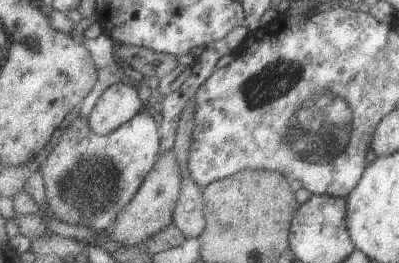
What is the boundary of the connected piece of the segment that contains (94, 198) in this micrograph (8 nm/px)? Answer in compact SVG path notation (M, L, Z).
M151 108L109 135L96 134L89 118L76 117L49 157L36 162L45 176L50 210L58 216L55 221L100 232L112 228L156 166L162 154L161 140L161 127Z

